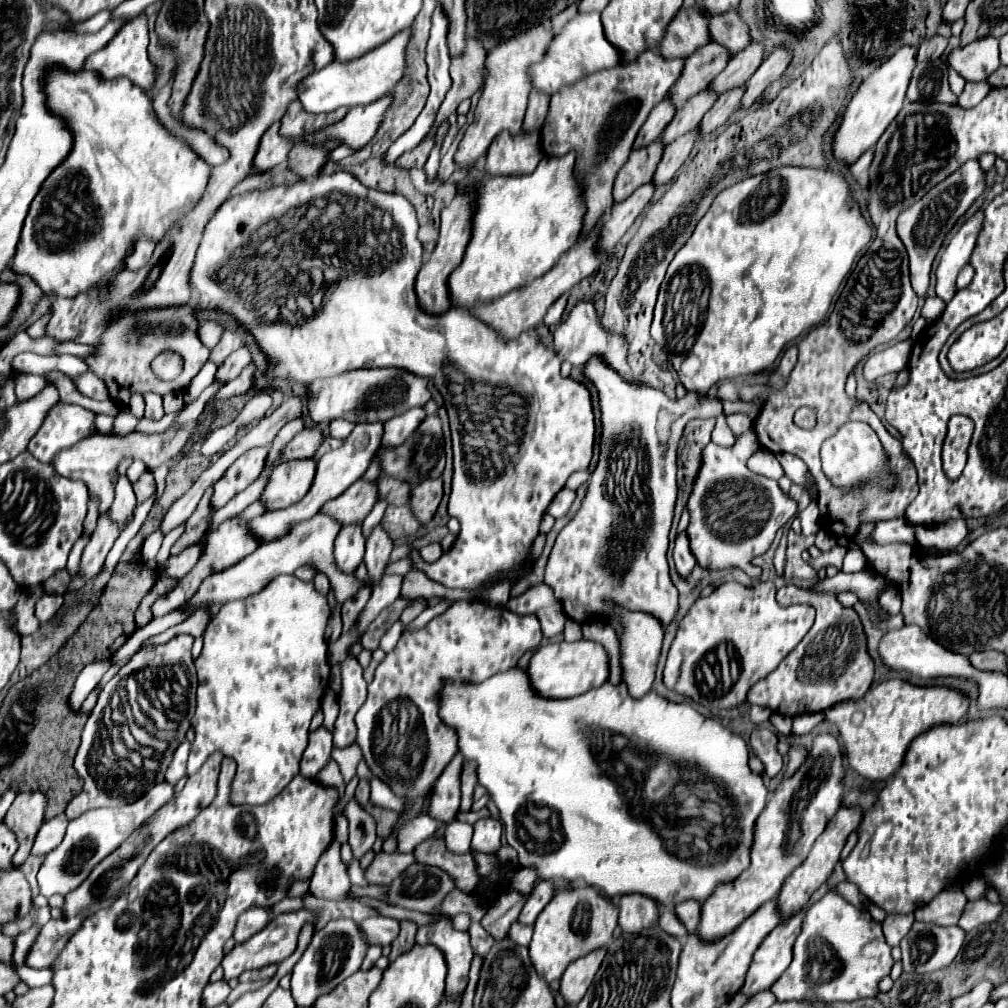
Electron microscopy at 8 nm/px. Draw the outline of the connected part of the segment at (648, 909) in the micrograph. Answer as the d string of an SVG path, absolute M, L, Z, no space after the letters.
M623 895L619 899L619 927L625 933L641 933L659 923L659 905L643 895Z

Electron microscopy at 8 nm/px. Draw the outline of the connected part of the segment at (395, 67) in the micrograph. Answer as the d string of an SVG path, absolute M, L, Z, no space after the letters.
M413 29L399 31L383 45L367 51L365 55L351 59L351 61L333 61L331 65L323 67L319 73L313 73L311 77L303 79L303 85L299 85L299 101L309 113L329 113L339 107L355 107L355 105L367 105L371 101L377 101L383 97L383 93L389 93L405 75L405 47L413 35Z

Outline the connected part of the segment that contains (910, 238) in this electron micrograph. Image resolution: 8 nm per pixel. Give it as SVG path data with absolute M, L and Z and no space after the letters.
M967 161L963 167L959 167L951 177L935 185L921 201L905 209L897 219L897 235L903 241L909 263L911 263L911 283L919 297L925 295L929 287L929 273L935 253L939 251L945 235L951 231L955 221L971 207L971 203L983 193L985 189L985 173L981 169L971 169L971 161Z

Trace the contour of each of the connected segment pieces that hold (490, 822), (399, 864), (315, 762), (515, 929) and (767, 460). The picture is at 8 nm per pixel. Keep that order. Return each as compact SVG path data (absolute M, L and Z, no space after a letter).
M483 817L473 825L473 829L475 829L475 833L473 833L471 845L477 851L493 853L501 845L501 833L503 833L501 821L497 821L493 817Z
M379 853L365 871L371 885L391 885L409 865L415 863L413 853Z
M319 727L317 731L309 733L309 745L301 759L301 775L307 779L315 779L317 773L329 763L331 749L333 749L333 741L327 729Z
M515 923L515 925L511 927L511 933L509 933L509 937L511 937L515 943L523 945L523 947L529 947L531 935L533 935L533 925L521 925L521 923Z
M761 451L753 453L753 455L749 457L749 461L747 461L747 467L749 467L753 473L765 475L765 477L771 477L771 479L779 479L779 477L785 475L783 469L781 469L781 465L779 465L779 461L777 461L775 455L771 455L771 453L761 453Z

